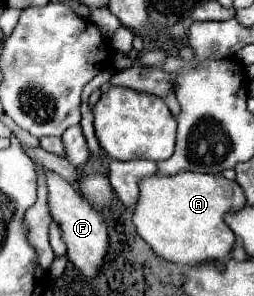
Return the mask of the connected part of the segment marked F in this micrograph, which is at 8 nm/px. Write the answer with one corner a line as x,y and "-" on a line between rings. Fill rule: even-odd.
43,167
45,173
45,183
47,183
47,205
49,205
49,213
53,217
53,221
59,225
61,229
61,239
67,245
67,257
69,261
85,275
93,277
99,273
101,263
105,259
107,247
109,247
109,239
107,239
107,225
103,221
103,217
99,215
99,211
93,209
93,205
89,205
81,193
77,193
77,189
73,185
69,185
61,175
49,171

